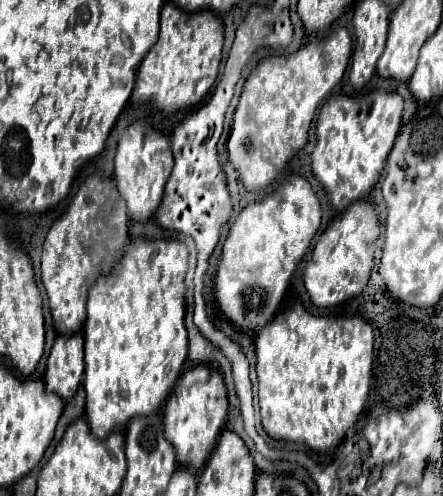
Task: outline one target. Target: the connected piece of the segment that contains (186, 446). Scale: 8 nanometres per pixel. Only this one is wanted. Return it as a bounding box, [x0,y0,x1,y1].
[163,364,227,472]

